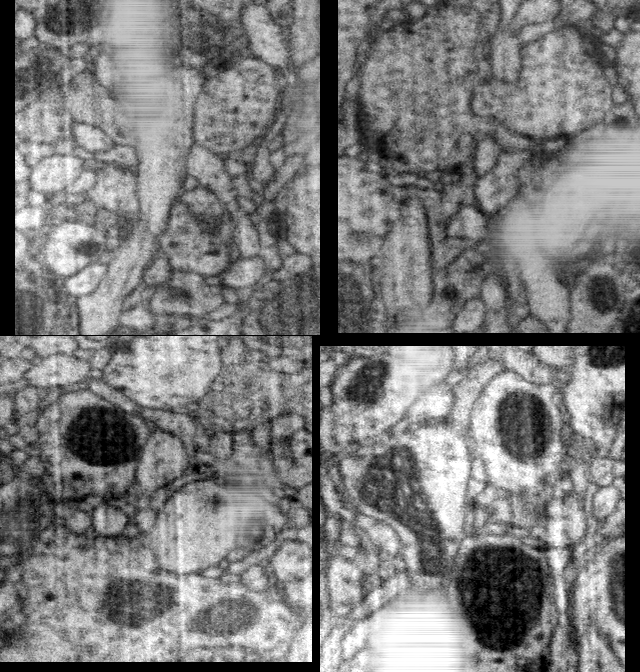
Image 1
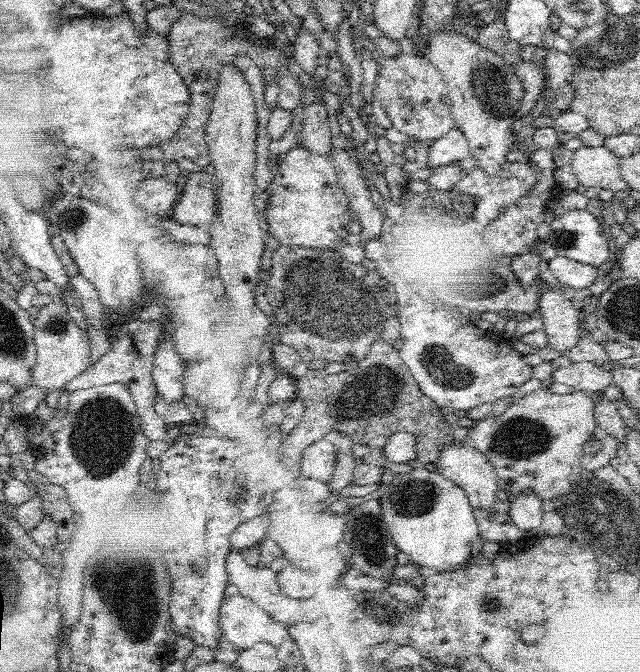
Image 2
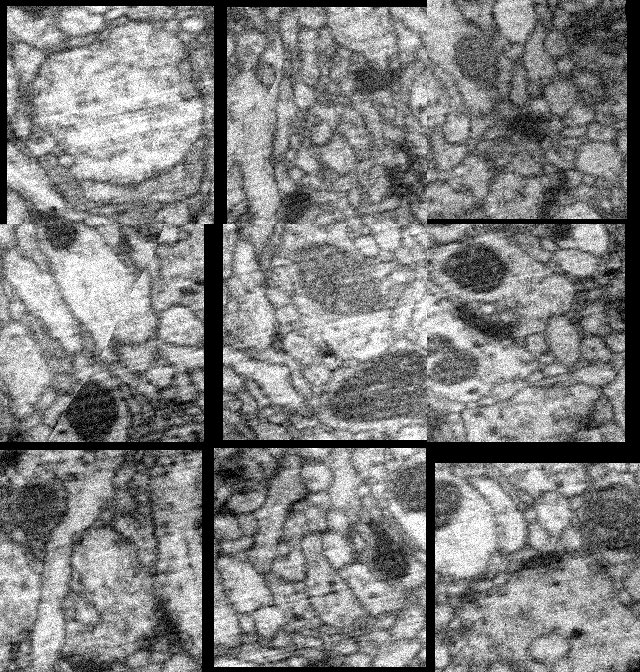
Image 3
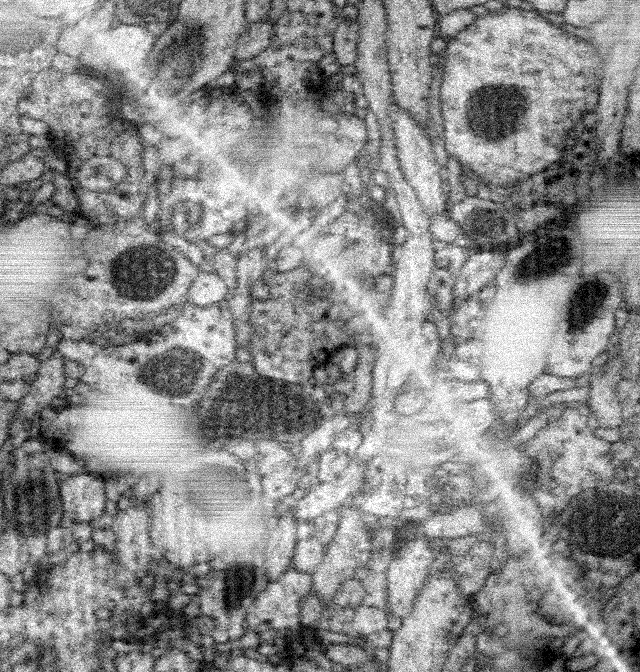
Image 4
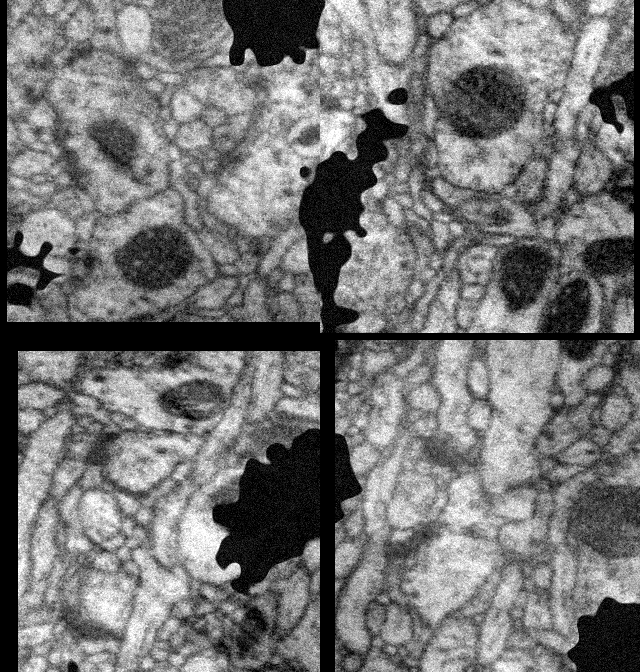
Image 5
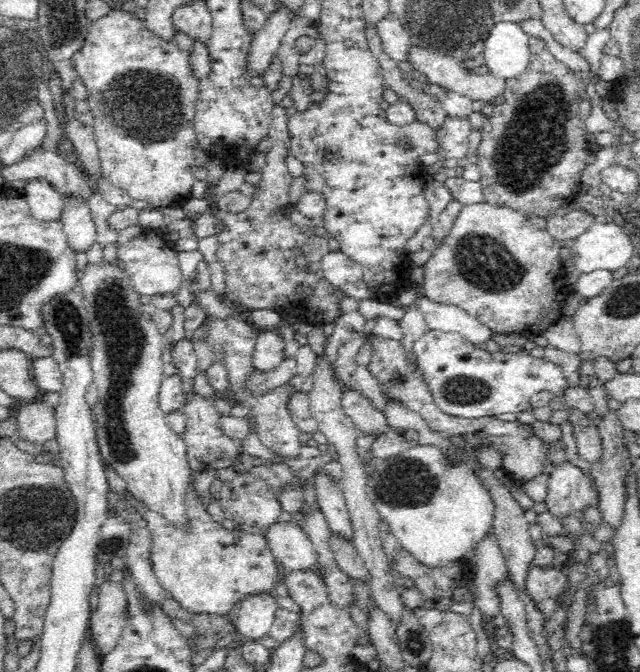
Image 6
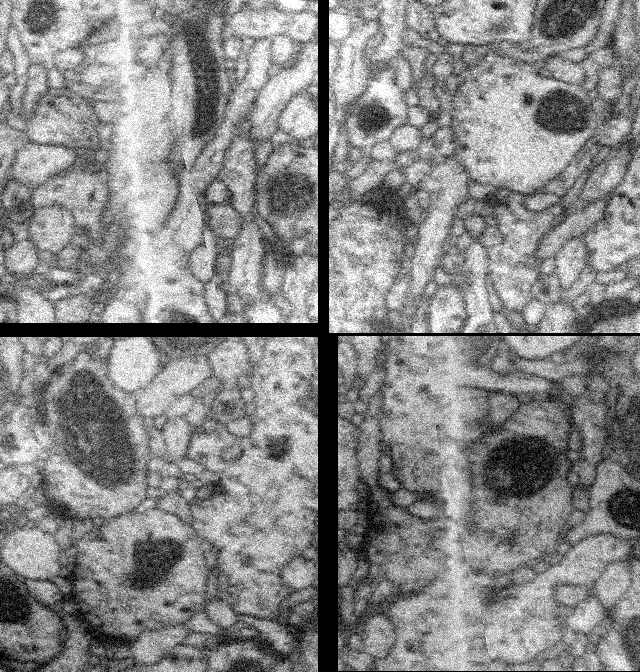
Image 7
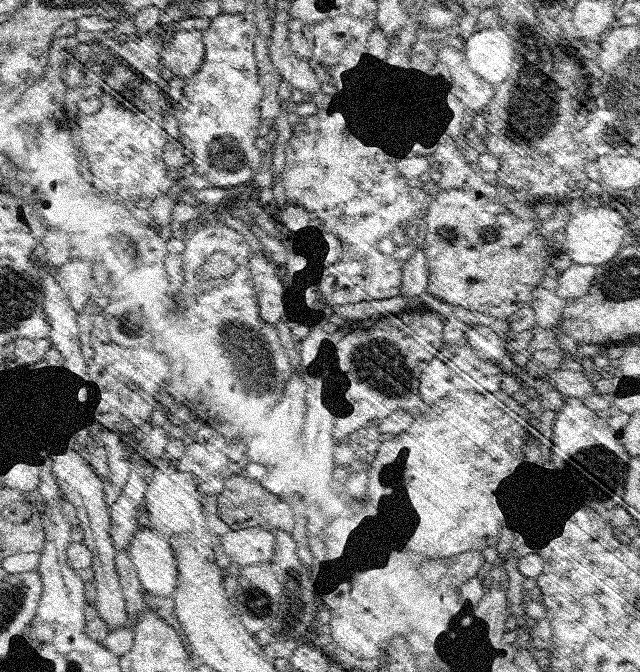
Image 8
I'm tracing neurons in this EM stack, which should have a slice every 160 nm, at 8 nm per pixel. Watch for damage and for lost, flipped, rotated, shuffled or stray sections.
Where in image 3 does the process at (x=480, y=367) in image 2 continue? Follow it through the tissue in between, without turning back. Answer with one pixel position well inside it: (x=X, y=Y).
(x=462, y=358)

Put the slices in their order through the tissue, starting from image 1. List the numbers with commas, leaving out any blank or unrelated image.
1, 2, 3, 4, 5, 6, 7, 8

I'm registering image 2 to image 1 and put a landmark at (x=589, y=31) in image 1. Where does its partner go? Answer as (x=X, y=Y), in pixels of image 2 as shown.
(x=60, y=26)

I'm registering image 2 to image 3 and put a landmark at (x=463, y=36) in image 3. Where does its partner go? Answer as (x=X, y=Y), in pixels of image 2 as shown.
(x=465, y=44)

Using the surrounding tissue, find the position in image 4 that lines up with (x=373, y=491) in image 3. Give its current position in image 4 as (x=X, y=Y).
(x=265, y=500)

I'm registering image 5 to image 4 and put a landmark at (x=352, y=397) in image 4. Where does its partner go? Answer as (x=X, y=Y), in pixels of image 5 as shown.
(x=374, y=410)

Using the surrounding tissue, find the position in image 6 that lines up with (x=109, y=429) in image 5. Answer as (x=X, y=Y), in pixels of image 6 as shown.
(x=548, y=414)

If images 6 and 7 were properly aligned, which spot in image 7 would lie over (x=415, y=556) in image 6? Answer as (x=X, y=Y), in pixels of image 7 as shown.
(x=548, y=188)

